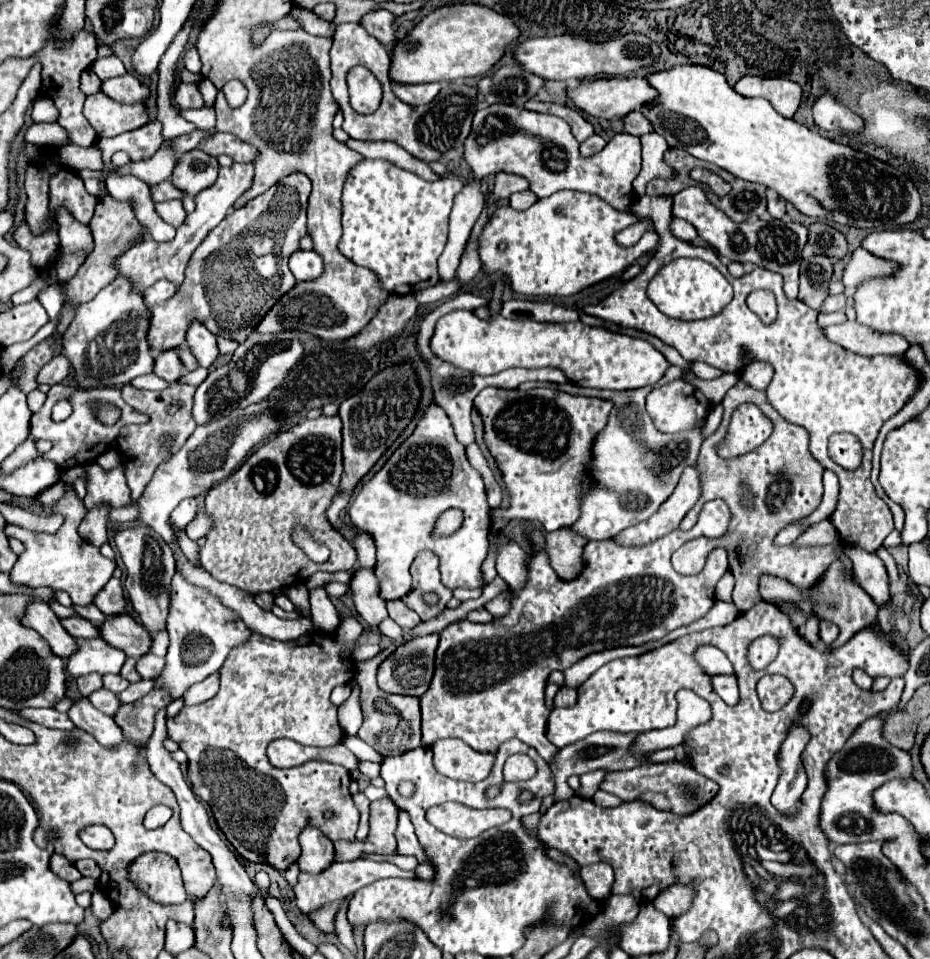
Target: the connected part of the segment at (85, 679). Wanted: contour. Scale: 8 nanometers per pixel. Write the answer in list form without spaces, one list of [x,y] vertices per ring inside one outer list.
[[[92,672],[92,674],[86,674],[86,676],[78,676],[78,678],[76,678],[76,686],[78,686],[78,690],[80,690],[82,696],[88,696],[88,694],[92,694],[94,690],[102,688],[100,674]]]

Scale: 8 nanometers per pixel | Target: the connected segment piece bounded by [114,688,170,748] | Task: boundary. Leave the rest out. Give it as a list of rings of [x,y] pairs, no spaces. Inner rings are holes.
[[[156,688],[134,704],[122,704],[114,716],[114,722],[122,728],[128,742],[144,748],[154,730],[154,714],[168,702],[170,696],[164,690]]]

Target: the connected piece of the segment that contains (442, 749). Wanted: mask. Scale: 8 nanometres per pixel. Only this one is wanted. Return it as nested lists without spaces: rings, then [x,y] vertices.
[[[440,740],[434,750],[436,772],[452,780],[480,782],[494,768],[494,754],[474,752],[462,740]]]

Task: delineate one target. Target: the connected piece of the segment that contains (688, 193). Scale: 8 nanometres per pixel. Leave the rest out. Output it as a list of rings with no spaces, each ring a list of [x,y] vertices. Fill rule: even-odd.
[[[690,186],[674,196],[674,216],[688,220],[698,236],[706,240],[720,256],[730,258],[734,262],[752,262],[756,266],[764,266],[772,272],[782,274],[784,278],[784,292],[790,300],[798,296],[798,272],[800,272],[800,262],[802,262],[802,248],[808,240],[808,230],[802,224],[796,222],[784,222],[784,220],[758,220],[754,224],[750,222],[734,222],[730,220],[724,212],[708,204],[702,188]]]

